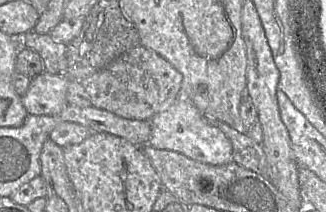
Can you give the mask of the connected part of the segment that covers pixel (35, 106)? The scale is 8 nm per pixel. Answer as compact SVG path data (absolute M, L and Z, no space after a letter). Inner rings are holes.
M42 72L31 78L28 90L21 96L28 114L57 116L67 105L70 79Z

